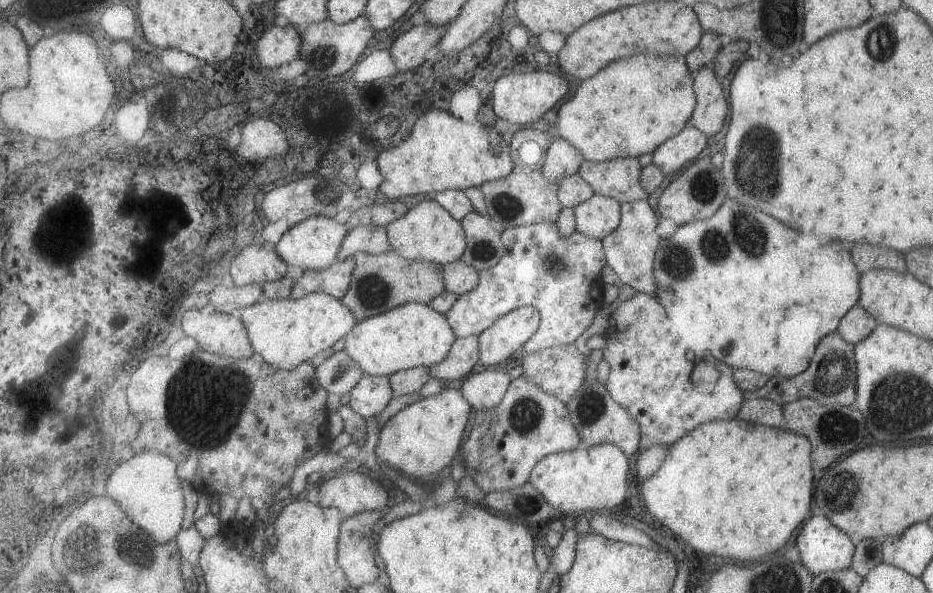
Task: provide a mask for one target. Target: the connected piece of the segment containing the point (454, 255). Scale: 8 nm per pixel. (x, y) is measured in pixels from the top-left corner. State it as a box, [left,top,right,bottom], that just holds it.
[388,199,469,266]

